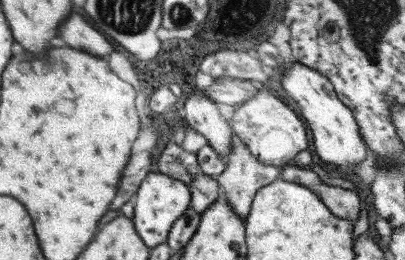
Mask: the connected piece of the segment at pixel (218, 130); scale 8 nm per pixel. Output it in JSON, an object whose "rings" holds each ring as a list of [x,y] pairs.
{"rings":[[[194,86],[180,111],[189,128],[204,136],[208,146],[223,159],[230,152],[232,129],[220,114],[216,102],[206,98],[202,90]]]}

